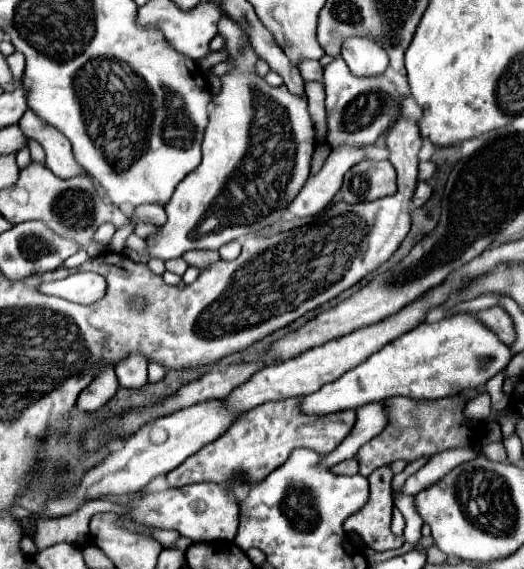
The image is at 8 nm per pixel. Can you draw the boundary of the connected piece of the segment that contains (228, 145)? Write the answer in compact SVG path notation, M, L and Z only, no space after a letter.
M223 16L219 24L219 34L227 40L225 48L235 58L235 70L221 76L223 86L211 102L209 124L203 138L203 160L175 188L171 200L165 206L167 222L163 230L146 240L148 260L160 258L166 261L179 258L187 250L219 250L223 244L251 234L251 230L255 230L267 214L287 208L287 204L295 200L295 196L309 178L311 158L315 152L315 128L307 112L307 98L291 94L287 86L273 88L263 82L263 78L255 76L255 52L251 50L251 44L247 42L239 26L231 22L231 18Z

